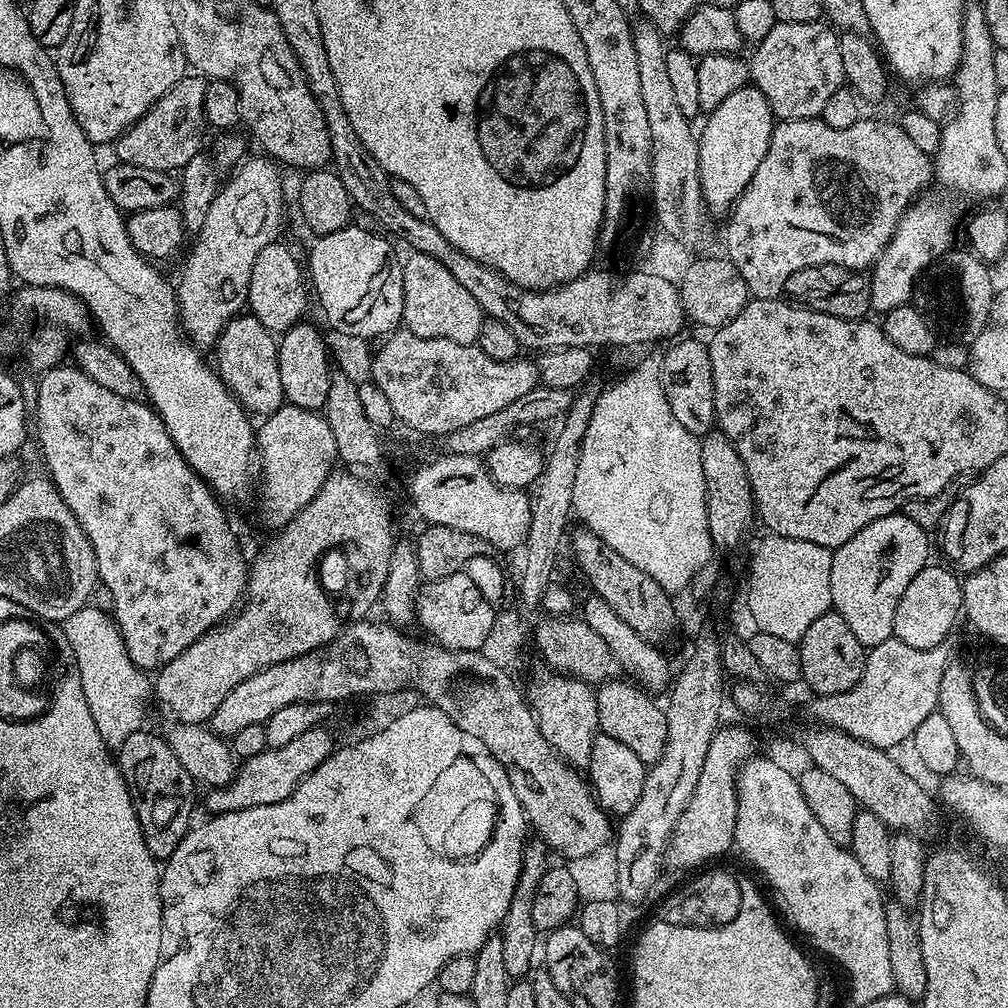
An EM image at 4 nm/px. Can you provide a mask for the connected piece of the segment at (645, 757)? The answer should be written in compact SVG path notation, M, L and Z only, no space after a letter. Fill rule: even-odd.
M620 679L605 680L595 689L600 732L610 738L618 738L618 742L623 742L629 750L634 750L634 754L638 754L646 766L651 766L662 758L662 752L666 750L667 711L661 705L659 708L645 689L627 679Z

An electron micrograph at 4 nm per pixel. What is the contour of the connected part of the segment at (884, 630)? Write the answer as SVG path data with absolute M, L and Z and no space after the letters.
M898 511L870 522L858 530L850 542L833 551L830 566L832 608L846 618L846 626L850 626L854 638L858 638L865 649L893 639L894 610L898 610L898 601L914 574L929 563L928 536L925 528L910 522L903 511Z

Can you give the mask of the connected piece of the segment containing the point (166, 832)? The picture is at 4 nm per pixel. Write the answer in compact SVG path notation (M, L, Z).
M149 730L130 734L126 742L118 745L120 773L124 775L142 834L146 838L146 850L157 862L163 862L178 850L184 835L190 830L192 820L192 788L194 781L186 774L186 766L178 762L178 754L170 750L163 735L156 736Z

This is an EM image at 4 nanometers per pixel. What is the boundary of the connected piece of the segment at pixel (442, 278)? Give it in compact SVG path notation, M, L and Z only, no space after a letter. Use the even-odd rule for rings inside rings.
M412 252L404 265L403 327L418 334L418 338L450 338L450 342L474 344L486 318L474 298L442 266L421 252Z

